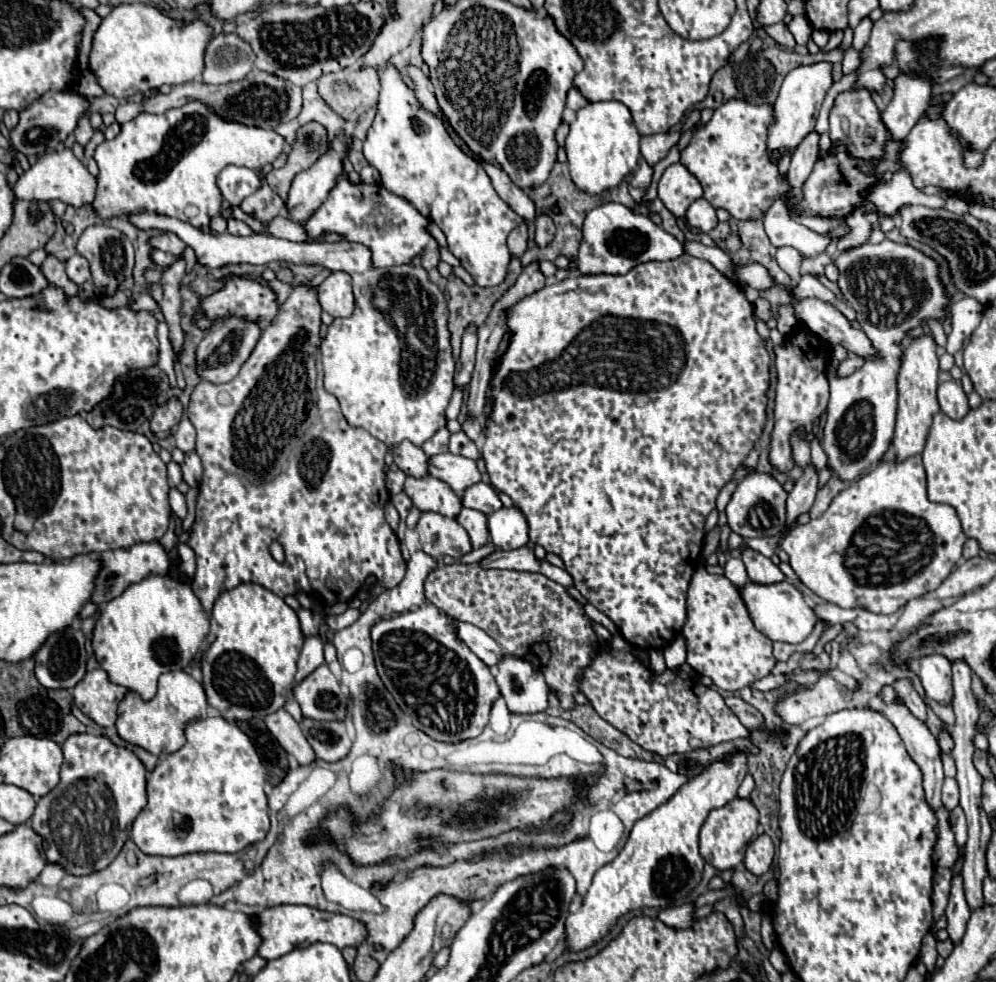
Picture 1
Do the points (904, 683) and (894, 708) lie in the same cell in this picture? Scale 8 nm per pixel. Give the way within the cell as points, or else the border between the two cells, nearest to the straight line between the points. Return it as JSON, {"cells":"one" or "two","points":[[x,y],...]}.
{"cells":"two","points":[[893,685],[900,699],[913,713],[913,716],[925,721]]}

